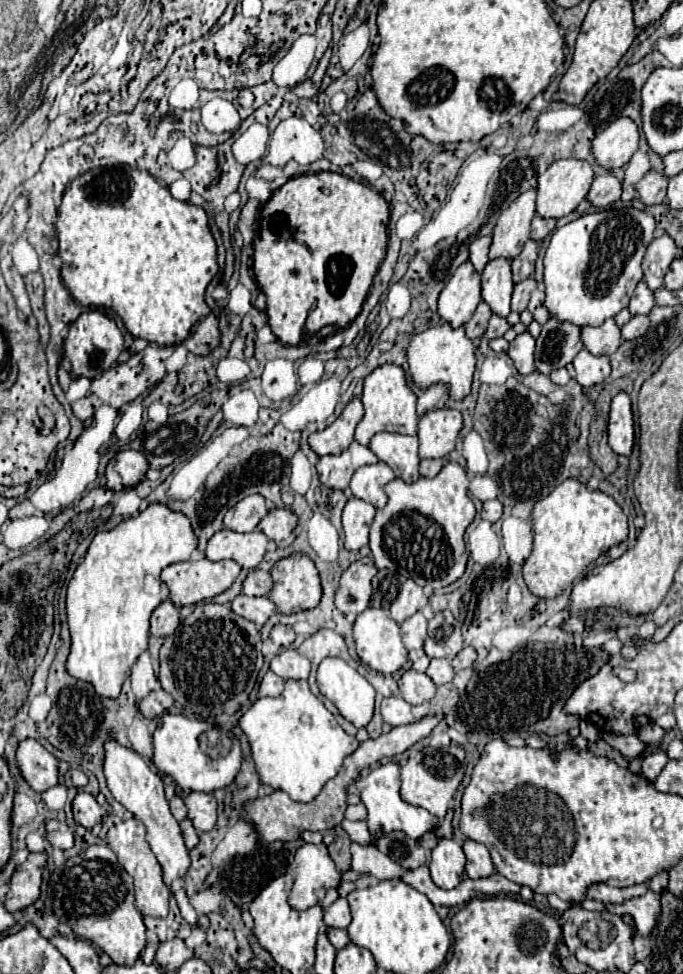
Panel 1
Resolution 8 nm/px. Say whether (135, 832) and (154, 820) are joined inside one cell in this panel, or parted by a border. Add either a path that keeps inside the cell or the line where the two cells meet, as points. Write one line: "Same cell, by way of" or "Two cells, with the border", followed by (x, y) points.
Two cells, with the border (133, 816), (142, 821), (146, 826), (146, 839), (150, 844), (150, 849), (156, 855), (158, 863), (162, 866), (164, 883), (170, 888)

